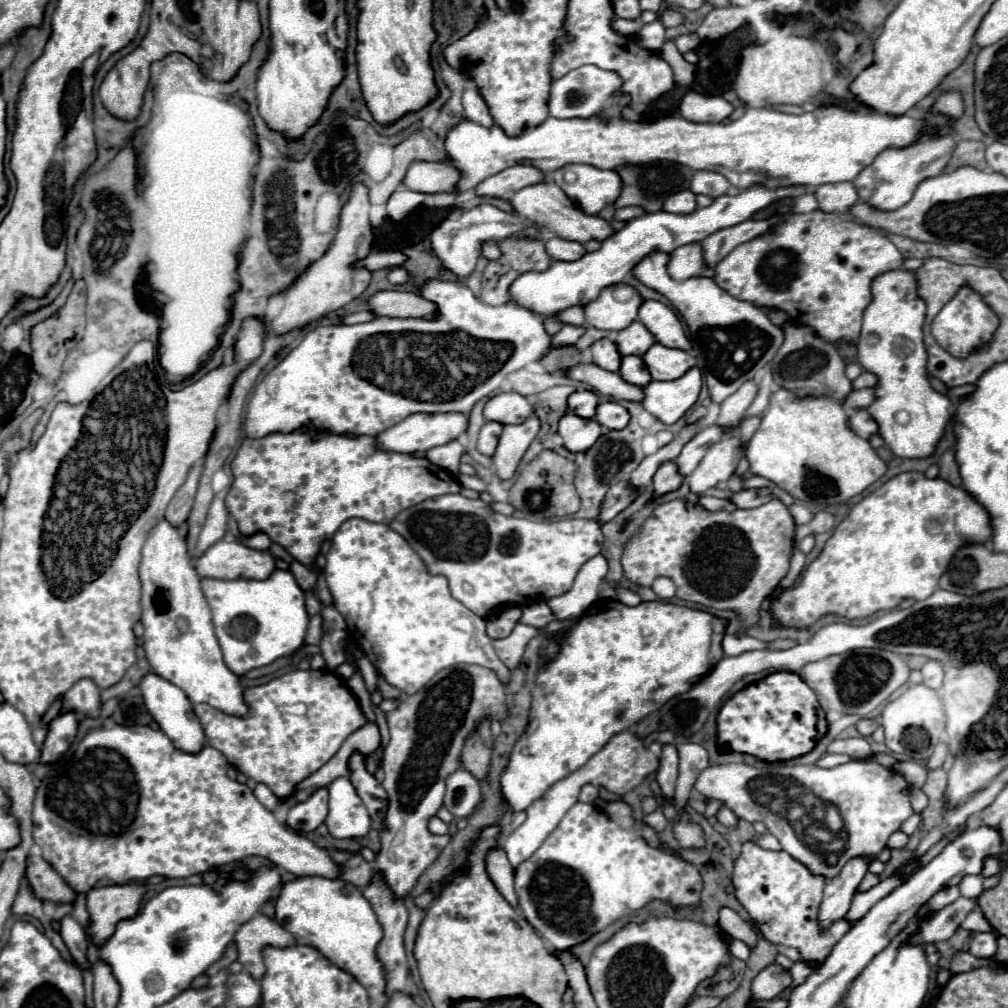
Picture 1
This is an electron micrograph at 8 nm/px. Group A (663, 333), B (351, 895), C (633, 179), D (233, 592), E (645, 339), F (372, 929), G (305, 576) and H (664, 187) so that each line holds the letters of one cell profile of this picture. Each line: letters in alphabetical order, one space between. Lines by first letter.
A
B F
C H
D
E
G

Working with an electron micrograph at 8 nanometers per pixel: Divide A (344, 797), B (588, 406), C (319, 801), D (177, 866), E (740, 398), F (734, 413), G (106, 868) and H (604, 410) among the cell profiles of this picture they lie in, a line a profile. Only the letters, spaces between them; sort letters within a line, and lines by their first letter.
A
B
C
D G
E F
H

